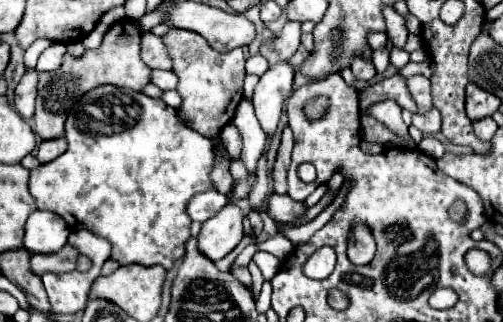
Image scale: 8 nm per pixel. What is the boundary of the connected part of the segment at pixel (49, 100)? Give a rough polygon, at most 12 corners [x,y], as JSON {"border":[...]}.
{"border":[[114,23],[102,45],[40,73],[36,135],[64,137],[78,99],[98,85],[142,91],[152,69],[142,31]]}

